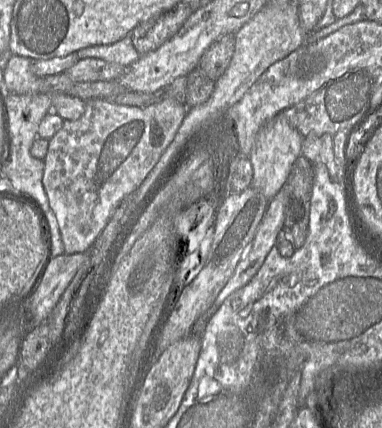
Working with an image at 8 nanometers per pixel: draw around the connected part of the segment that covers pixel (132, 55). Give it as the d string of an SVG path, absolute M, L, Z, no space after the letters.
M129 35L113 44L82 48L76 54L81 60L85 58L98 58L123 66L129 66L135 63L141 56L134 48Z

